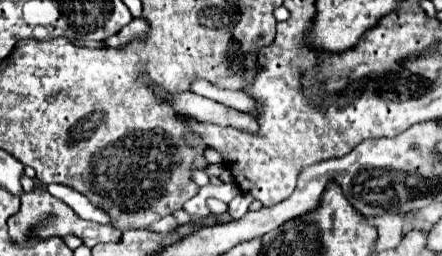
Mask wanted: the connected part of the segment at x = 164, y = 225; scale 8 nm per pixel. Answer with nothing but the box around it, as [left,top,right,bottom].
[151,215,177,233]

